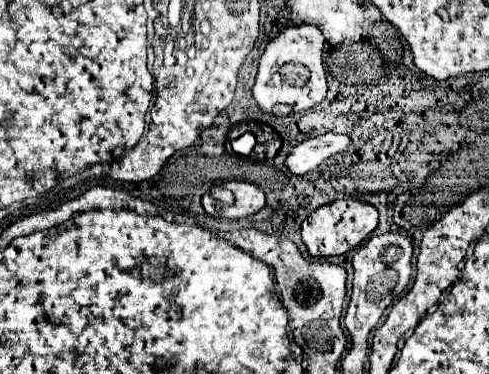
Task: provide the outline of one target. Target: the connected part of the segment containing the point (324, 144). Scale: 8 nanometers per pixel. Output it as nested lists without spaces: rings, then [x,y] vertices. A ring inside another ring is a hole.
[[[324,133],[314,139],[306,139],[298,143],[292,153],[286,157],[286,169],[292,175],[306,175],[318,165],[322,165],[326,159],[330,159],[336,153],[346,151],[352,145],[352,139],[348,135],[338,133]]]

